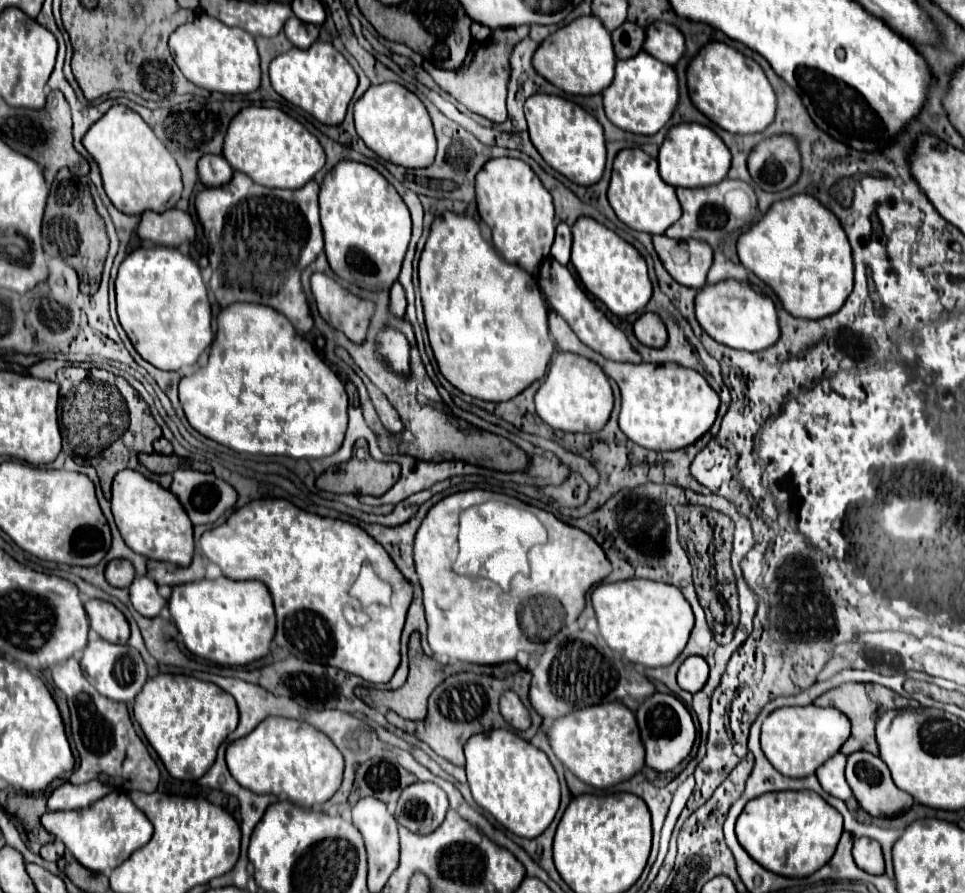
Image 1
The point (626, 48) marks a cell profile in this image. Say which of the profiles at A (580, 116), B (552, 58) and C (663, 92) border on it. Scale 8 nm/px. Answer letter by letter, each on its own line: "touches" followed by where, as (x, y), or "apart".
A: apart
B: touches (612, 46)
C: touches (631, 57)

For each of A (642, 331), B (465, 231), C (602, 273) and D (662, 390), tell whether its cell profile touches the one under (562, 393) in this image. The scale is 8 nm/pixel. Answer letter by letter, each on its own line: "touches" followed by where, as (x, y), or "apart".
A: apart
B: touches (548, 365)
C: apart
D: touches (599, 366)

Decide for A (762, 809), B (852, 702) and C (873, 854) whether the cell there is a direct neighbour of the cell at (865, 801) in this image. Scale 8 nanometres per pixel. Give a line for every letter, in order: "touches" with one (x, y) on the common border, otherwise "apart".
A: apart
B: touches (863, 750)
C: apart

